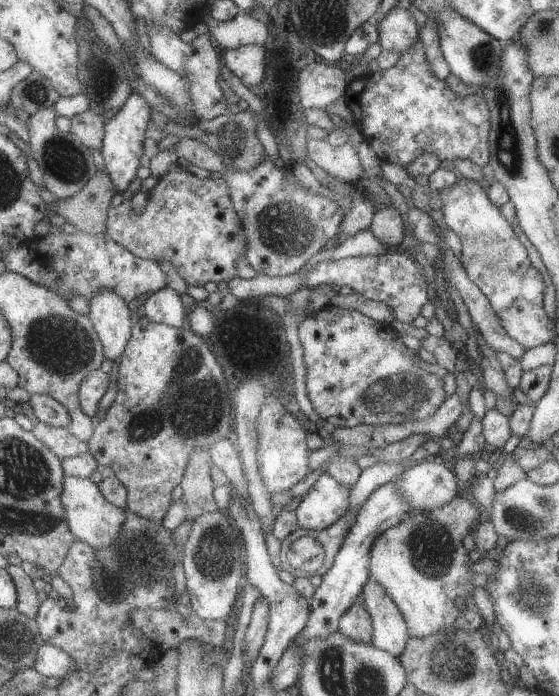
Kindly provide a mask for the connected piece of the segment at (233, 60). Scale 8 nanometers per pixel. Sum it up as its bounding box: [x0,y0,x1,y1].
[223,45,267,86]

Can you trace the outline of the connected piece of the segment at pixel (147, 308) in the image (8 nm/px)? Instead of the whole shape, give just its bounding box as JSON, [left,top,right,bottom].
[143,287,189,327]

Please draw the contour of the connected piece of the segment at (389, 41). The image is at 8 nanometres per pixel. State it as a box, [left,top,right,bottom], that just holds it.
[378,6,422,55]

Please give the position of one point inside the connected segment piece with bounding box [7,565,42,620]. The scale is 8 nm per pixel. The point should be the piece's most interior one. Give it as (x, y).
(29, 604)

